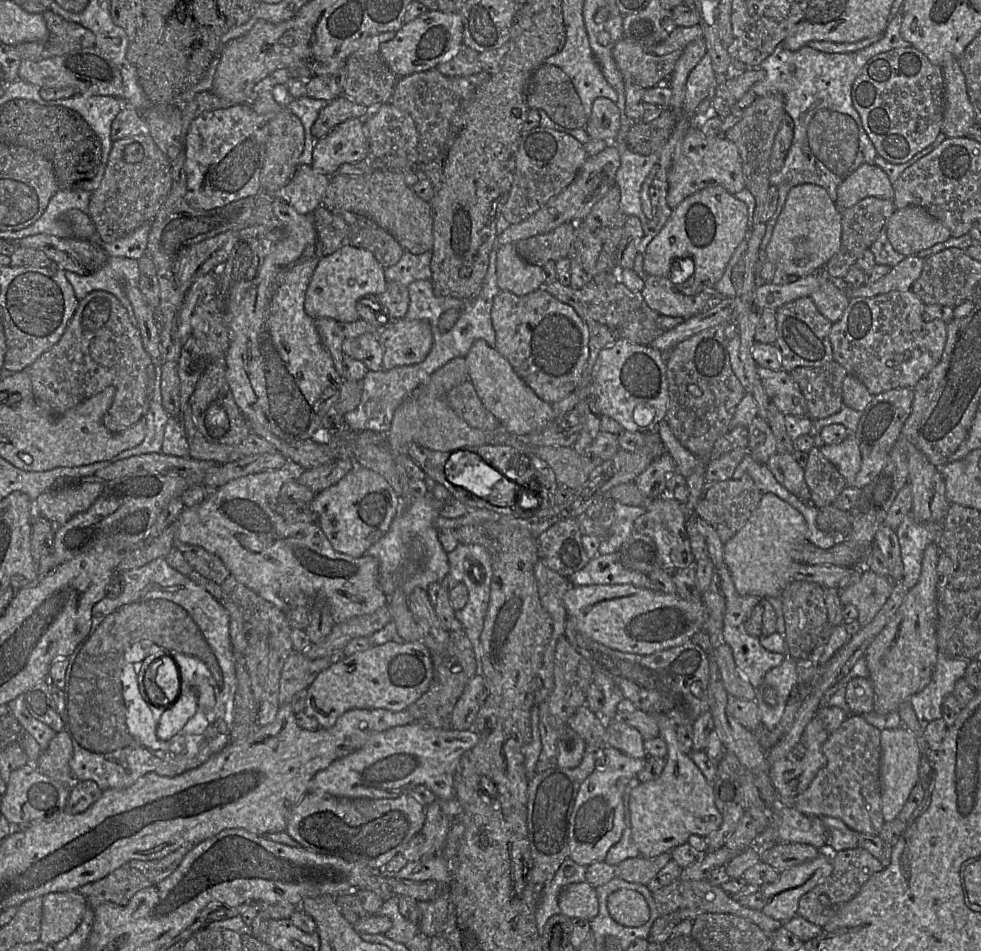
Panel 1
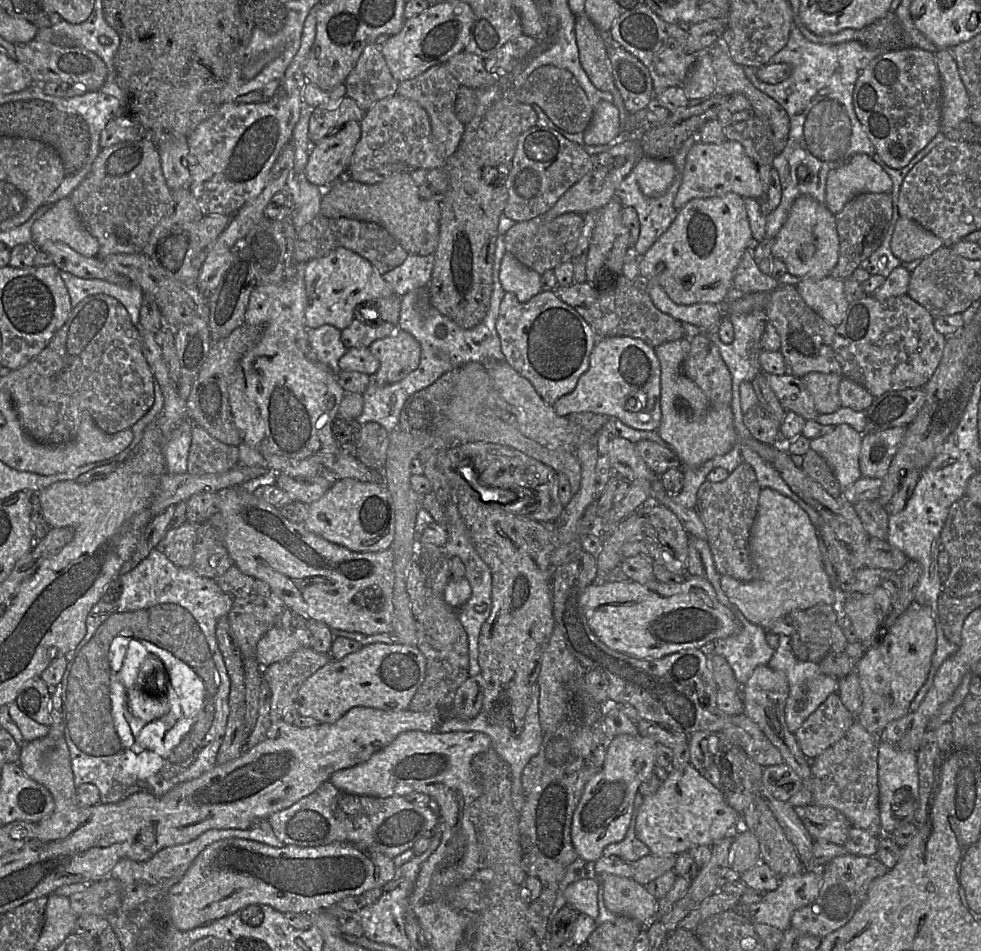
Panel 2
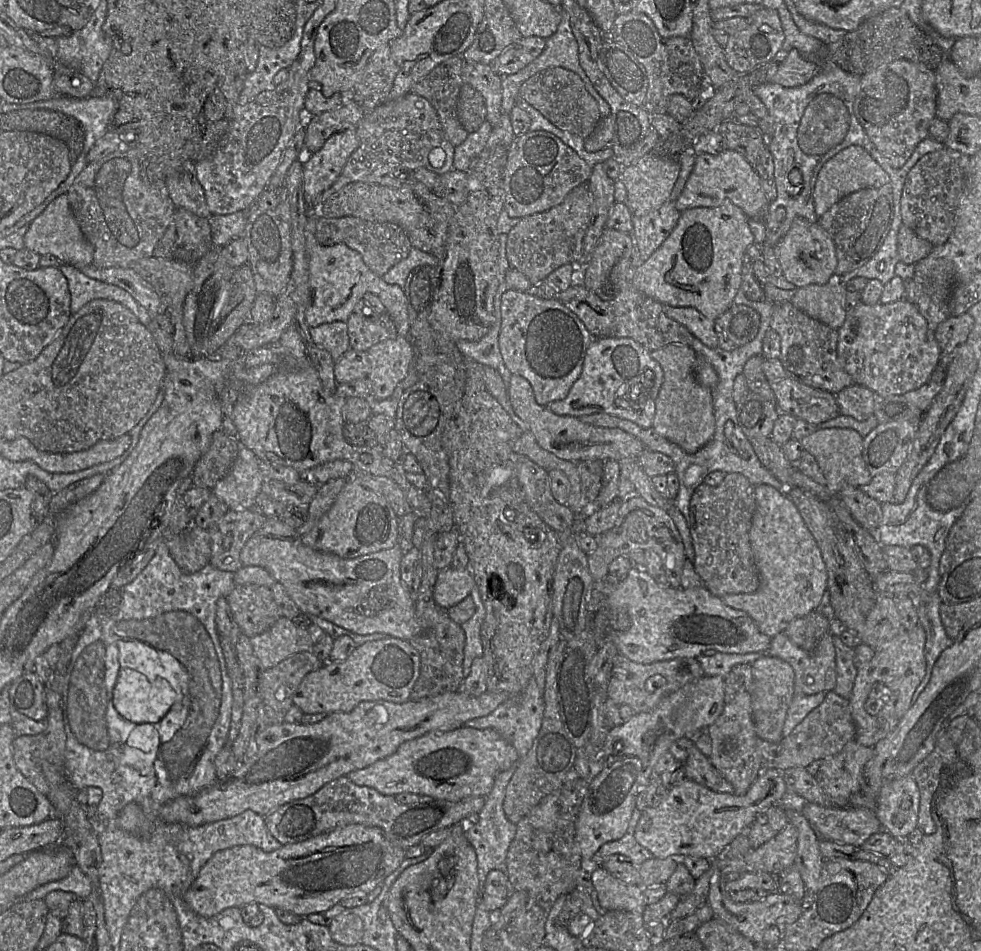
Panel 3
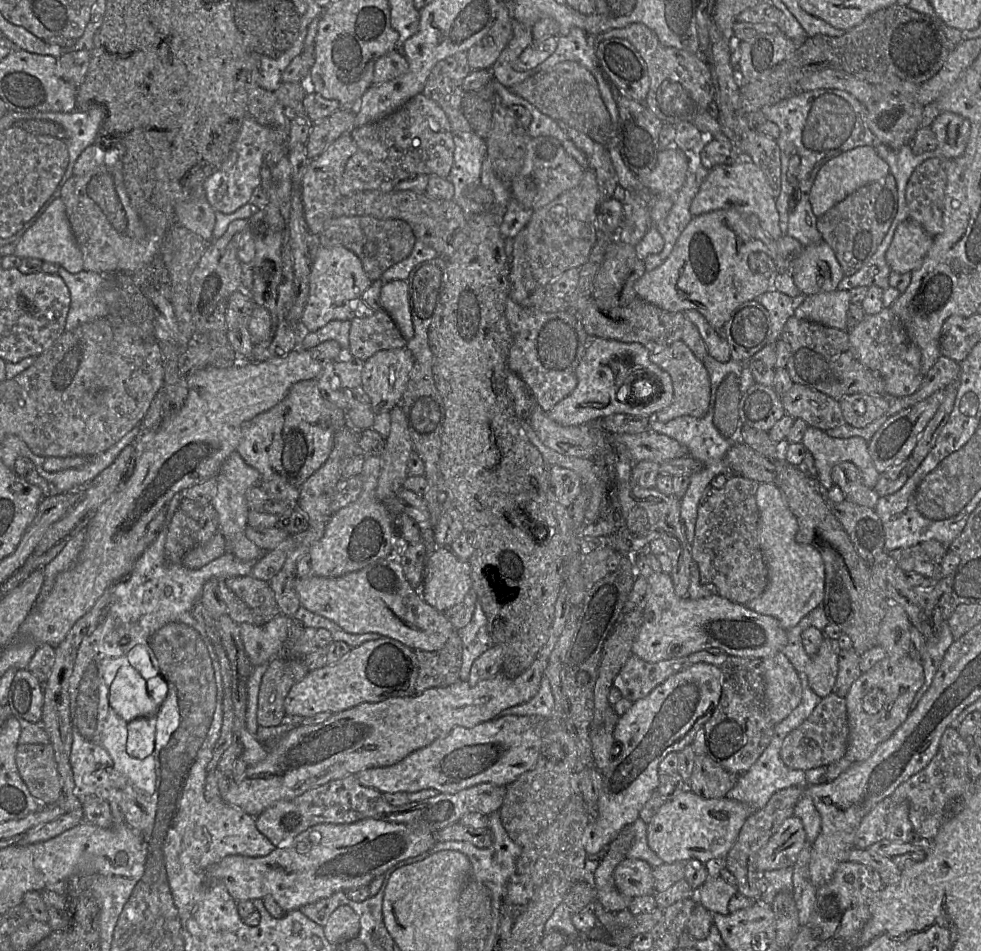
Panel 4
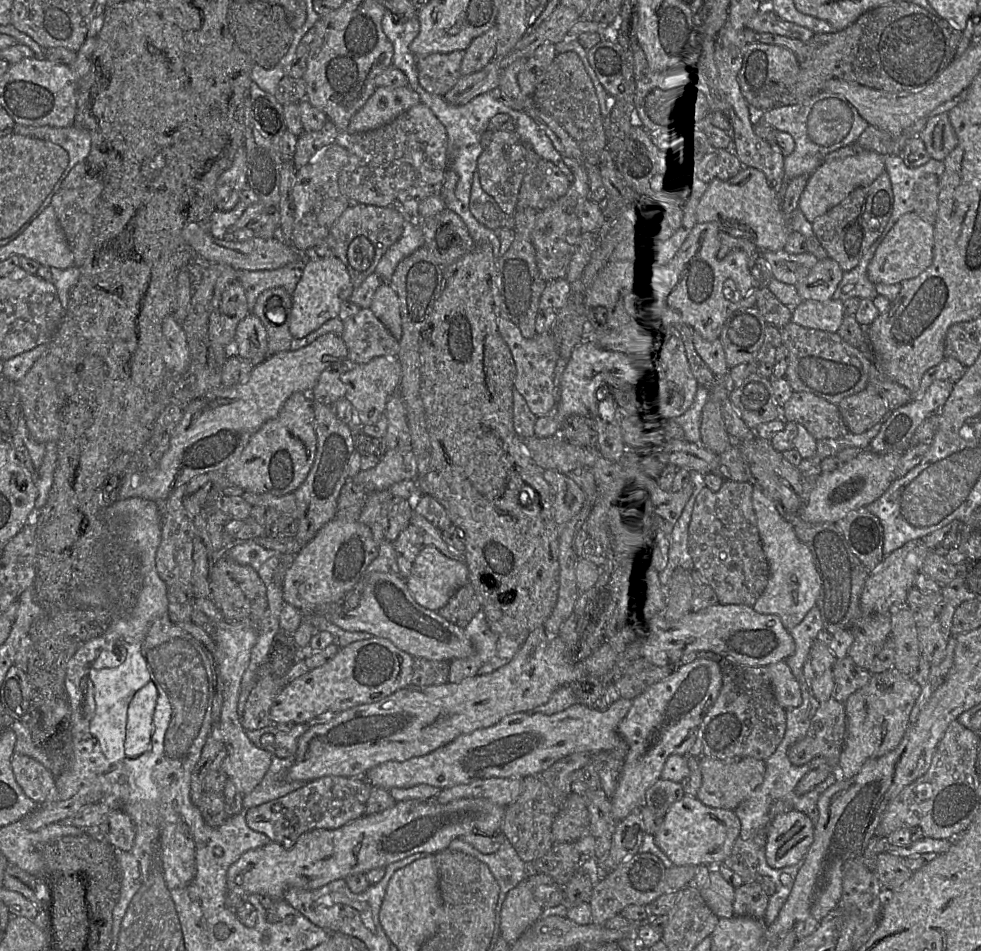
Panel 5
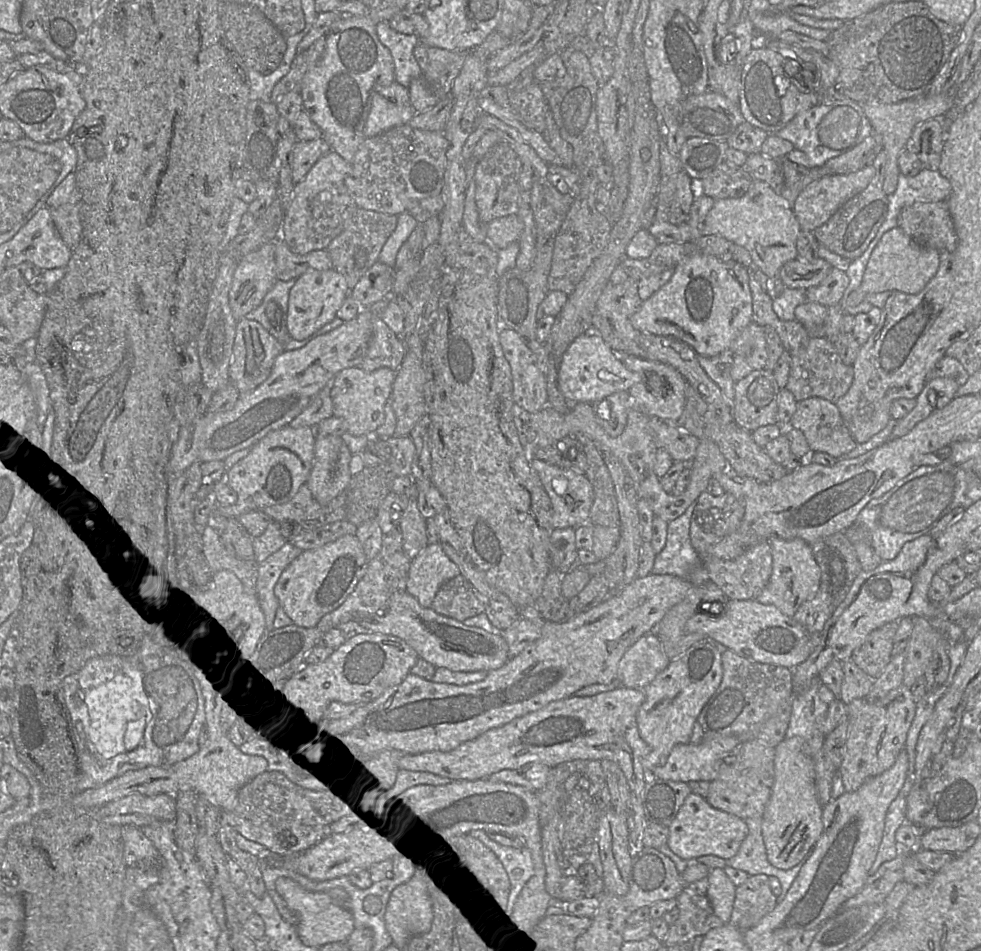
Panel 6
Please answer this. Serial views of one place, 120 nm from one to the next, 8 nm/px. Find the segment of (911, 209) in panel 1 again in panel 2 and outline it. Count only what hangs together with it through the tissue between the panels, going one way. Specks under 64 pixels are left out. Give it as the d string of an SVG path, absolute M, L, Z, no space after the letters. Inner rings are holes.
M900 217L891 238L891 250L895 257L909 263L924 259L943 246L943 240L917 222Z

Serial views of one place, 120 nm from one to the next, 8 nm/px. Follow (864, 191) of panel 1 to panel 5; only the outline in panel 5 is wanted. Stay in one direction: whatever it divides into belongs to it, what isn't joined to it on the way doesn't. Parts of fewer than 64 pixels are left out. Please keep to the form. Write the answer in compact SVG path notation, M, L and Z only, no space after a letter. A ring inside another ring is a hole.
M864 151L832 162L824 162L810 176L798 203L798 208L812 224L833 207L840 204L855 189L869 186L885 171L883 156L875 151Z

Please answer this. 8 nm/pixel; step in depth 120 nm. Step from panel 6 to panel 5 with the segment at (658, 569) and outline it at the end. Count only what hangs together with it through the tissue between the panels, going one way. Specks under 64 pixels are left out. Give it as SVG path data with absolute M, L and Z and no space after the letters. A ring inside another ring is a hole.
M691 474L694 490L669 533L667 565L665 568L658 570L663 576L668 576L669 573L678 567L689 571L694 570L693 559L689 551L689 524L697 496L705 487L703 476L700 474Z

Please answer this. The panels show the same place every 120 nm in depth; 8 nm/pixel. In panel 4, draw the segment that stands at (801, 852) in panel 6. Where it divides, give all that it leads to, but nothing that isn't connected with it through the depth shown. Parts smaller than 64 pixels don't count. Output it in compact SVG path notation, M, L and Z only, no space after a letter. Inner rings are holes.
M793 815L788 817L758 851L756 867L759 875L765 871L793 866L806 843L802 821Z

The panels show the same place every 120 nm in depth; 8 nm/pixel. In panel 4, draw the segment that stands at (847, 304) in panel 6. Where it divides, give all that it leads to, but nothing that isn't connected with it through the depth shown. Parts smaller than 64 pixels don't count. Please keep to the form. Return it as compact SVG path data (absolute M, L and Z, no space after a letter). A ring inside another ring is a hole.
M907 219L901 222L885 253L885 262L893 273L911 273L919 268L934 239L920 224Z

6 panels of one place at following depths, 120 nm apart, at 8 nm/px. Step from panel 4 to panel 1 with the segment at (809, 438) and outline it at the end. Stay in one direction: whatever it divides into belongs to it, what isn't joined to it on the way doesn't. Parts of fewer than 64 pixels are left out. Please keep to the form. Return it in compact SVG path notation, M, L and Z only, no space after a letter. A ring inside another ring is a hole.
M849 433L842 442L825 444L819 450L837 468L847 485L853 482L862 461L862 455L853 433Z

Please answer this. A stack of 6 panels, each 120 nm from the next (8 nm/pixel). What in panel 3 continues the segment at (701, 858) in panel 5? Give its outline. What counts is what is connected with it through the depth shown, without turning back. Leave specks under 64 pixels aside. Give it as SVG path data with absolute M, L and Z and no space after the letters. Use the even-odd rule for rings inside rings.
M760 768L760 774L756 778L756 780L747 790L747 792L743 795L736 795L734 793L731 794L731 793L716 792L690 779L685 778L678 785L669 789L667 796L663 799L663 801L658 806L649 807L645 809L644 811L642 811L639 821L636 825L636 829L635 829L636 841L641 846L649 850L655 858L659 858L659 859L665 859L668 857L685 857L685 856L702 857L702 858L707 858L709 860L716 859L718 856L723 855L727 846L732 842L732 840L737 835L739 835L742 832L746 832L748 830L748 826L754 821L758 813L766 810L767 808L771 806L779 805L781 799L786 793L787 785L788 785L787 783L788 775L783 770L778 770L778 769L764 769L764 771L761 771L761 770L762 768Z

